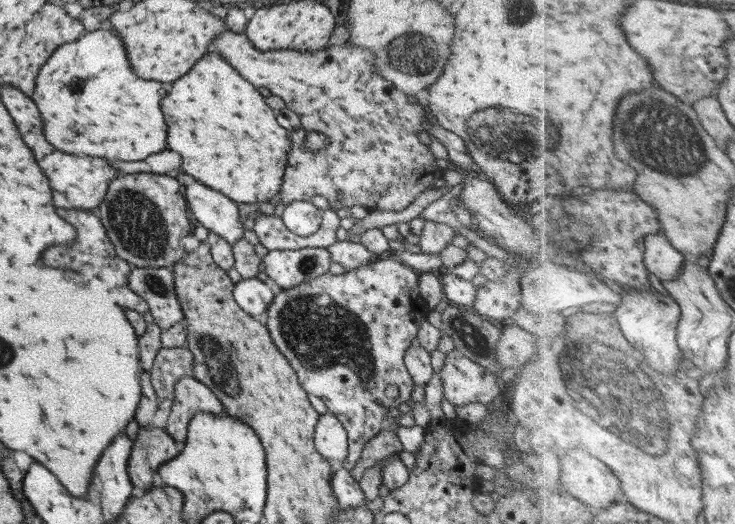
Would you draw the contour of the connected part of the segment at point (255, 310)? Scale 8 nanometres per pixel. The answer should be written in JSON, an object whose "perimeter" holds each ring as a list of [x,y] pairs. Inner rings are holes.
{"perimeter":[[[258,277],[243,278],[235,284],[233,297],[242,310],[266,326],[267,310],[274,298],[274,294],[266,282],[258,279]]]}

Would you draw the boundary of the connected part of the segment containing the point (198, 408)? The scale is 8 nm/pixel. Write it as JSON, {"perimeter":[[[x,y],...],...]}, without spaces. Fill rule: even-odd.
{"perimeter":[[[194,376],[182,377],[175,384],[174,402],[170,408],[166,430],[180,446],[187,439],[189,420],[196,413],[219,415],[225,410],[212,390],[204,385]]]}

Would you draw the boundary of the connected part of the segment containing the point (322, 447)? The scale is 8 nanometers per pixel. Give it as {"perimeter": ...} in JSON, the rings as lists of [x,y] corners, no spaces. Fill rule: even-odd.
{"perimeter":[[[332,414],[319,415],[315,426],[314,444],[326,461],[344,461],[348,454],[347,430]]]}

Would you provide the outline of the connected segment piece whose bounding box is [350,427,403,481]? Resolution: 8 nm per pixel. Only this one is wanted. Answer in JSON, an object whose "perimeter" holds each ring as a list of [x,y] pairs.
{"perimeter":[[[385,427],[363,446],[357,467],[351,468],[350,474],[359,481],[363,477],[364,471],[380,463],[382,459],[386,459],[391,454],[400,453],[402,450],[402,443],[397,433]]]}

